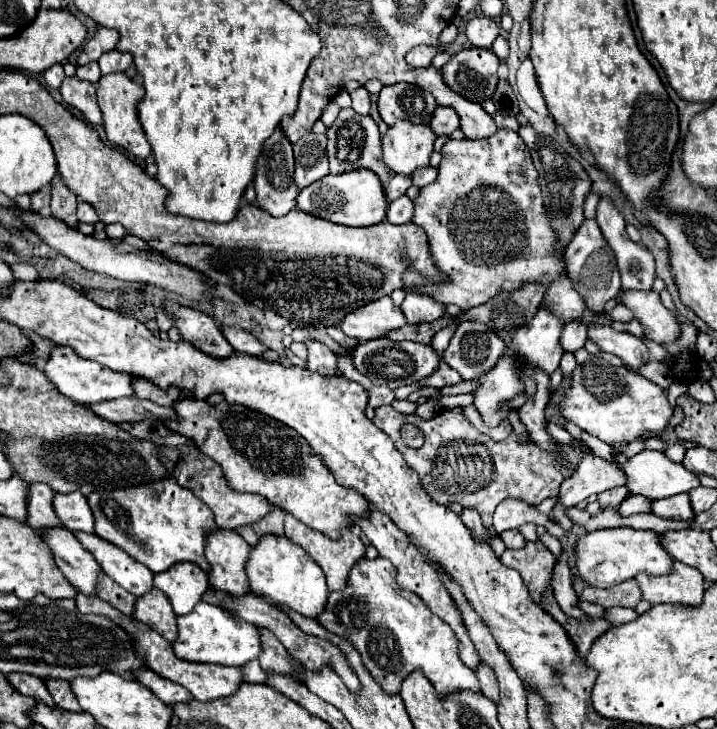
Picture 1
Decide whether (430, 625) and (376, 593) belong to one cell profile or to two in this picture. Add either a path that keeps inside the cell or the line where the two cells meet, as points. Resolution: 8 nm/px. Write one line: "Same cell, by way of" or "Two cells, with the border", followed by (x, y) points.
Same cell, by way of (405, 607)

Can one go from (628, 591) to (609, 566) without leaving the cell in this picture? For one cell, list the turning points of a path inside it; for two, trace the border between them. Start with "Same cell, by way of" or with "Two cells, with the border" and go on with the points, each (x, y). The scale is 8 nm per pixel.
Two cells, with the border (589, 585), (597, 586), (598, 588), (611, 588), (612, 586), (619, 584), (620, 582), (635, 579)

